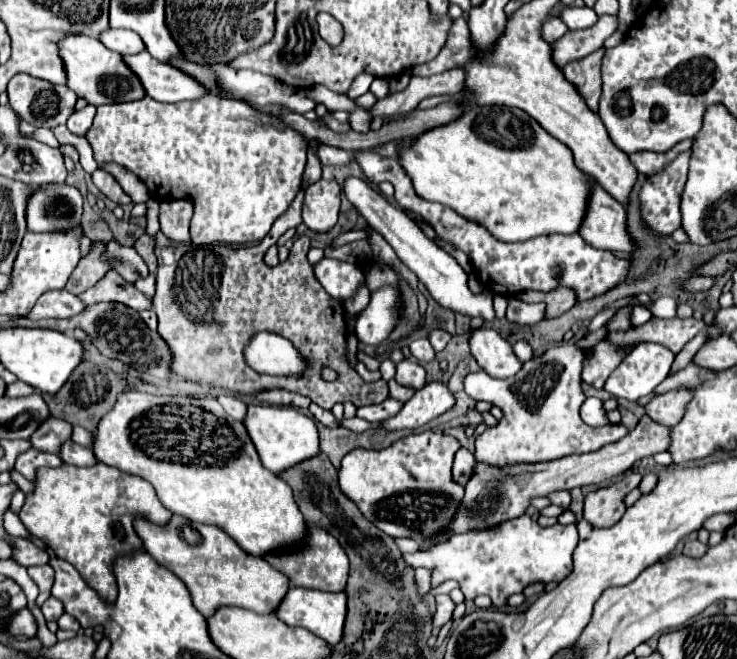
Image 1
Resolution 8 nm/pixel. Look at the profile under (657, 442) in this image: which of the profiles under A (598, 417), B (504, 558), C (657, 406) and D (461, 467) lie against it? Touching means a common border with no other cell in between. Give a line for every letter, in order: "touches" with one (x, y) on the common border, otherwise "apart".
A: apart
B: touches (489, 525)
C: touches (656, 421)
D: touches (471, 475)

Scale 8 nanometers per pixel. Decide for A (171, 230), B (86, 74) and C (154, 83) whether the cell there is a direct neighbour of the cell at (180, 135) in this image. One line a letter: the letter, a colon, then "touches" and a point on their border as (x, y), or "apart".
A: touches (191, 212)
B: touches (121, 102)
C: touches (175, 101)

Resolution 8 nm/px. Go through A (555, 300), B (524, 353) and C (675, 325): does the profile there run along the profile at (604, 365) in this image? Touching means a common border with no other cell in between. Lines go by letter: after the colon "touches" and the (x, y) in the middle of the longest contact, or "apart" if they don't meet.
A: apart
B: apart
C: touches (614, 345)

